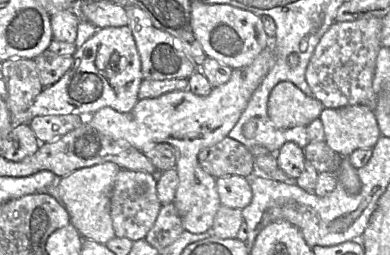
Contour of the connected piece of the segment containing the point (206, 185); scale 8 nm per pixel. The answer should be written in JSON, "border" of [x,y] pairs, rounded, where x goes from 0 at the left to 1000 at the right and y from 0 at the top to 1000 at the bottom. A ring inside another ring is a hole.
{"border":[[[692,169],[644,251],[597,271],[585,322],[546,341],[531,376],[505,376],[485,349],[444,357],[400,384],[356,388],[326,443],[267,420],[221,463],[221,478],[256,522],[295,549],[321,553],[354,588],[400,561],[433,561],[454,592],[449,663],[456,729],[444,800],[472,902],[515,918],[544,890],[567,808],[554,741],[554,698],[526,675],[508,639],[508,600],[585,533],[613,471],[654,353],[703,255],[703,184]]]}

